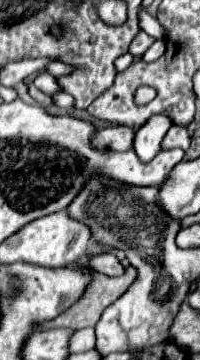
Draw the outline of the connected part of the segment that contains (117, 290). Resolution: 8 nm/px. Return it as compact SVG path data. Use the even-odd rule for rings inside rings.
M134 266L126 268L126 274L122 278L110 278L104 274L94 274L94 282L90 284L90 290L70 308L66 314L54 318L54 322L46 322L42 330L50 326L70 326L72 330L80 330L86 326L96 326L100 320L104 308L108 308L112 302L116 302L136 280L138 270Z

